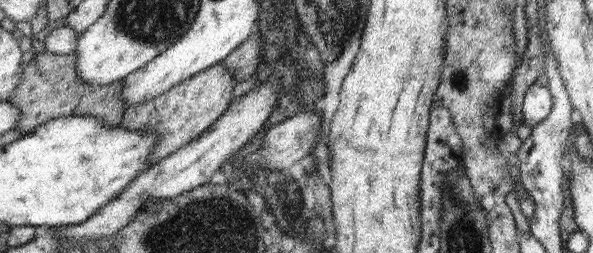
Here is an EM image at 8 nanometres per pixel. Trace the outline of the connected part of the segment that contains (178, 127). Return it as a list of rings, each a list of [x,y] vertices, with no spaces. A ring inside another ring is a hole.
[[[223,63],[213,65],[196,76],[175,85],[171,91],[155,99],[129,106],[119,127],[132,131],[157,131],[159,138],[151,153],[149,165],[157,164],[171,153],[184,148],[211,127],[231,107],[232,91],[236,81]]]

